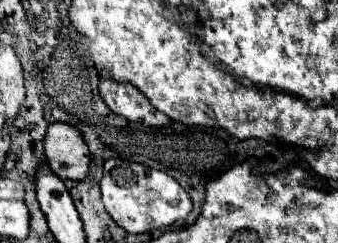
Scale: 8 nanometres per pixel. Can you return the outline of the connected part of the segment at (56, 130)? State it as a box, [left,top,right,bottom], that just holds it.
[45,122,91,182]

